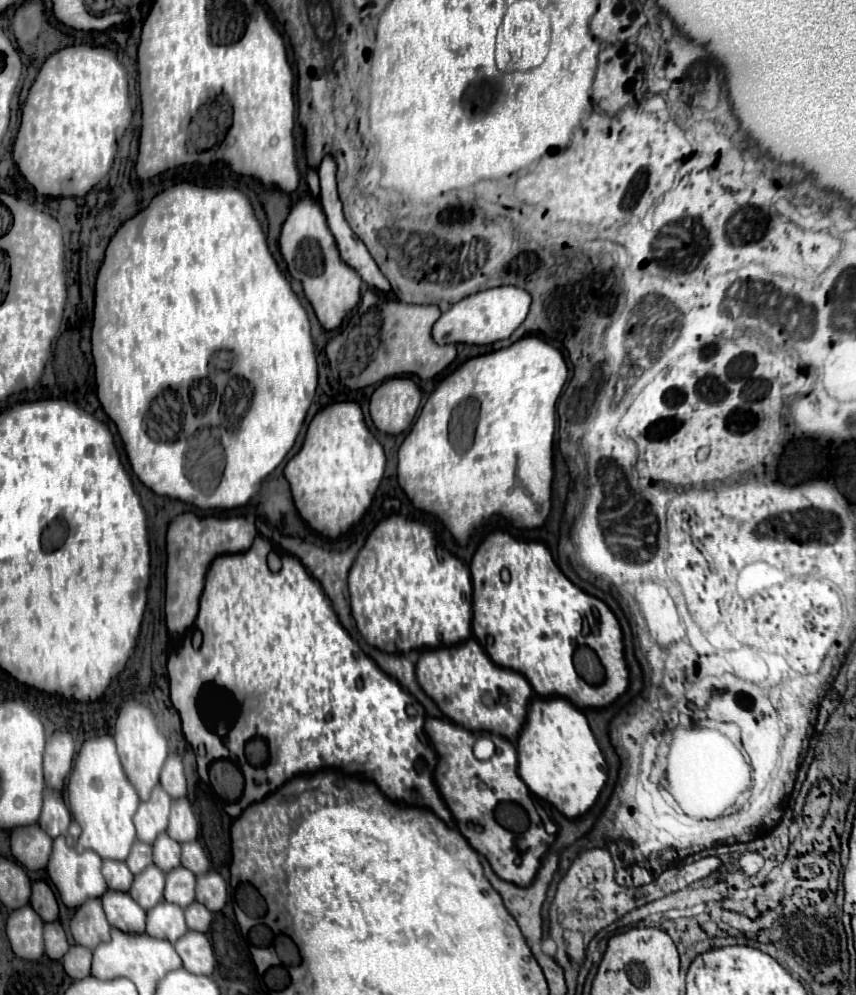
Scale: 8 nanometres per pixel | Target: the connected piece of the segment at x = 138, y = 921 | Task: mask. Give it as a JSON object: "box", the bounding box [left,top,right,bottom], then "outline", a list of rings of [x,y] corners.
{"box":[101,891,147,933],"outline":[[[107,891],[101,897],[101,903],[113,927],[119,927],[123,933],[145,933],[147,913],[129,897],[129,893]]]}

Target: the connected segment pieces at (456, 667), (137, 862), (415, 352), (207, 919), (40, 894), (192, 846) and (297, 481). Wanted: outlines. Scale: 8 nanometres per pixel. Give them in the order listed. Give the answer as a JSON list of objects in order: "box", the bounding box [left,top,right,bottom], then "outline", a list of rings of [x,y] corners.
[{"box":[417,639,533,741],"outline":[[[475,639],[449,649],[423,651],[417,661],[417,681],[437,707],[457,725],[469,731],[497,733],[509,741],[519,737],[527,717],[527,705],[533,699],[529,681],[511,669],[497,667]]]},{"box":[125,841,153,875],"outline":[[[135,841],[135,845],[133,845],[133,849],[131,849],[131,853],[129,853],[129,857],[127,857],[125,863],[129,865],[129,871],[131,871],[133,875],[141,873],[141,869],[147,869],[147,867],[153,863],[151,845],[145,845],[145,843]]]},{"box":[327,291,457,391],"outline":[[[367,291],[341,333],[327,343],[327,357],[331,357],[335,377],[353,391],[377,385],[389,377],[399,377],[407,365],[417,371],[417,375],[423,373],[421,379],[433,379],[457,357],[455,347],[441,347],[431,337],[431,329],[439,317],[441,311],[437,305],[405,305],[399,301],[373,299],[373,291]]]},{"box":[185,903,211,933],"outline":[[[193,903],[185,909],[185,919],[187,919],[187,927],[193,929],[193,931],[199,931],[199,933],[207,933],[209,927],[211,927],[211,911],[207,911],[201,903]]]},{"box":[31,881,59,923],"outline":[[[37,881],[33,885],[33,895],[31,895],[31,907],[39,913],[39,917],[49,923],[49,921],[57,921],[59,919],[59,907],[57,907],[57,899],[51,891],[51,887],[45,881]]]},{"box":[181,841,209,875],"outline":[[[197,841],[181,845],[181,865],[185,865],[185,869],[189,869],[195,875],[209,871],[209,859]]]},{"box":[285,403,383,539],"outline":[[[337,403],[313,417],[301,451],[285,467],[285,477],[291,485],[295,507],[309,527],[337,539],[363,519],[379,489],[383,471],[383,447],[367,429],[361,407],[357,403]]]}]

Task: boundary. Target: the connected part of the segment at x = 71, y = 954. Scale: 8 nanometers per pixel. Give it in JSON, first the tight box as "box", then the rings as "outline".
{"box":[63,945,93,979],"outline":[[[75,945],[63,957],[63,967],[71,979],[89,977],[91,975],[91,959],[93,959],[93,953],[87,947]]]}

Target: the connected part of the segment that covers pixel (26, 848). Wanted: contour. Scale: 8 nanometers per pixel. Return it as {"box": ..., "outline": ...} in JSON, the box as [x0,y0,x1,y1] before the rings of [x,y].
{"box":[11,825,53,871],"outline":[[[39,825],[19,827],[11,831],[11,853],[29,871],[45,869],[51,853],[51,843],[53,839]]]}

